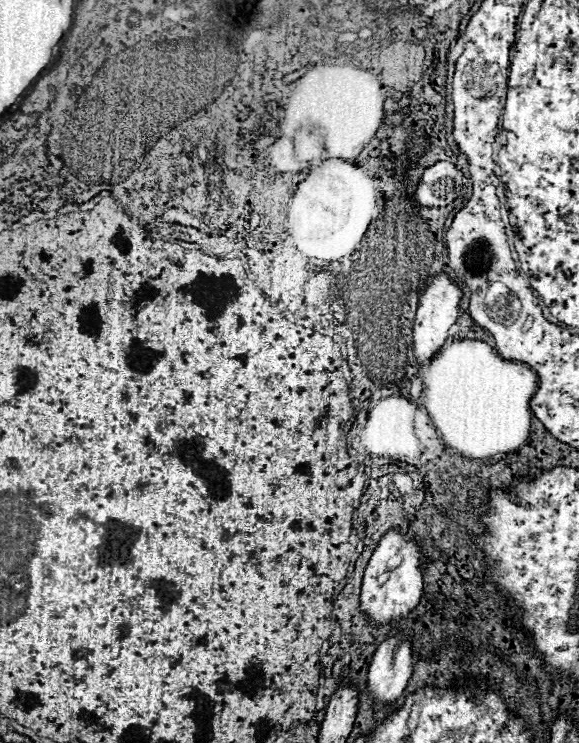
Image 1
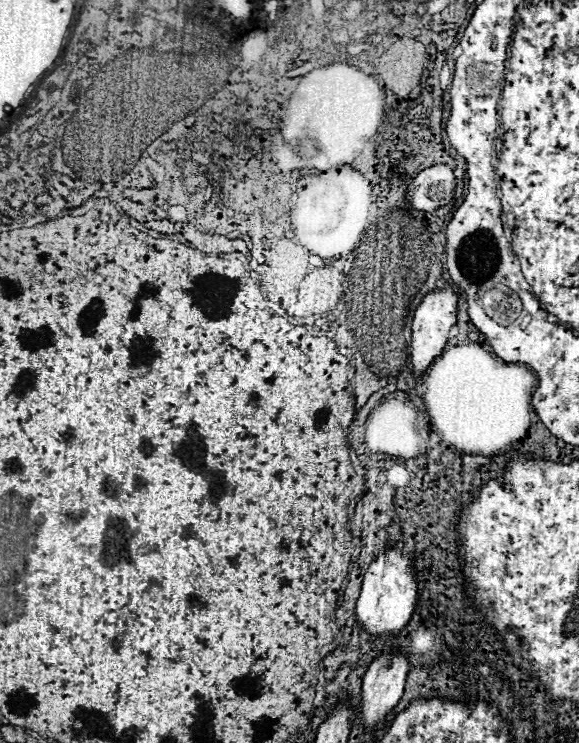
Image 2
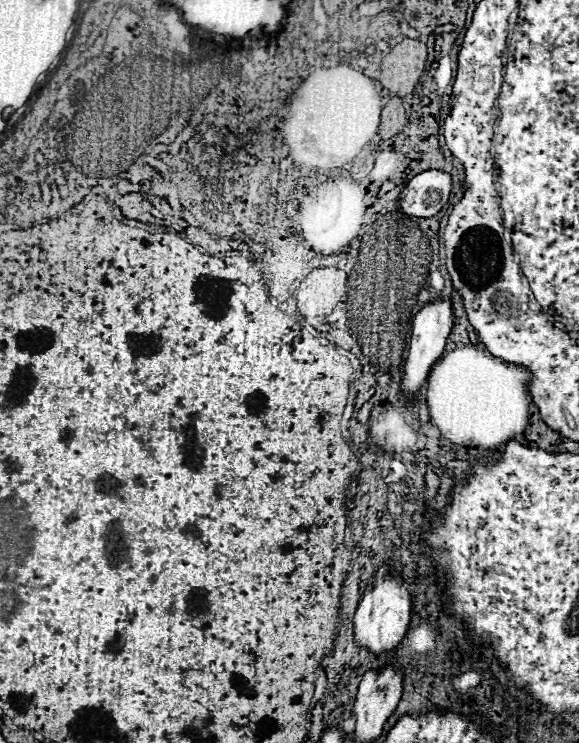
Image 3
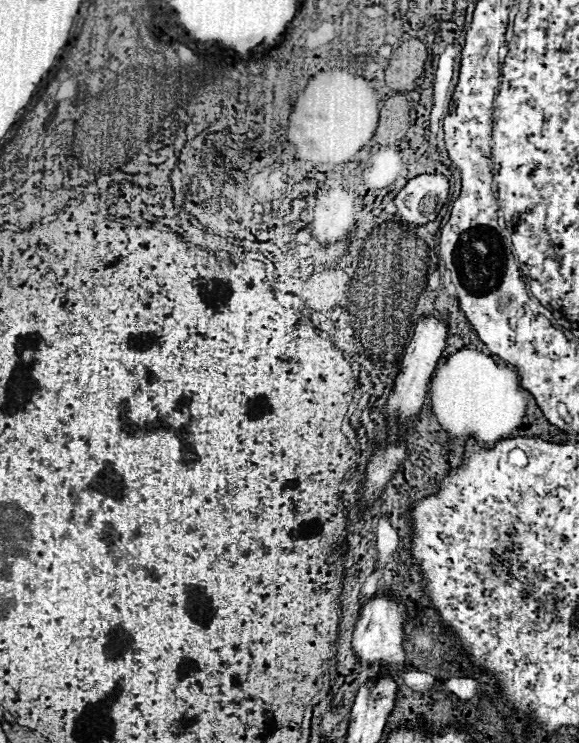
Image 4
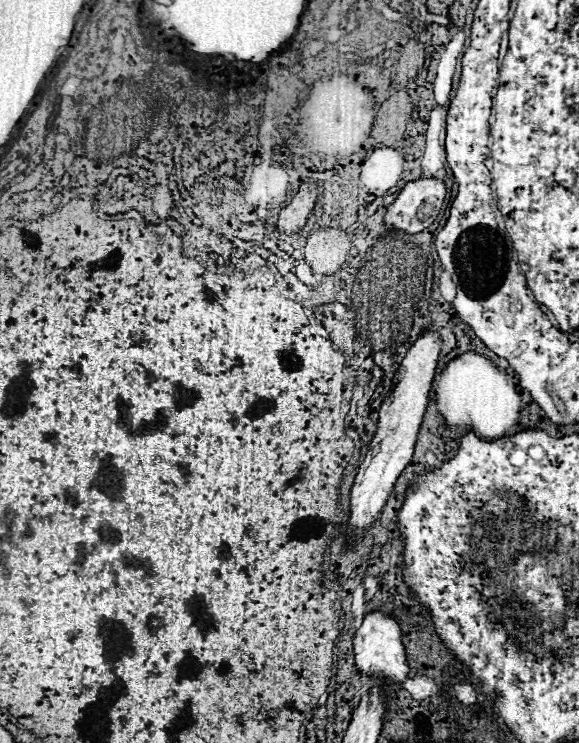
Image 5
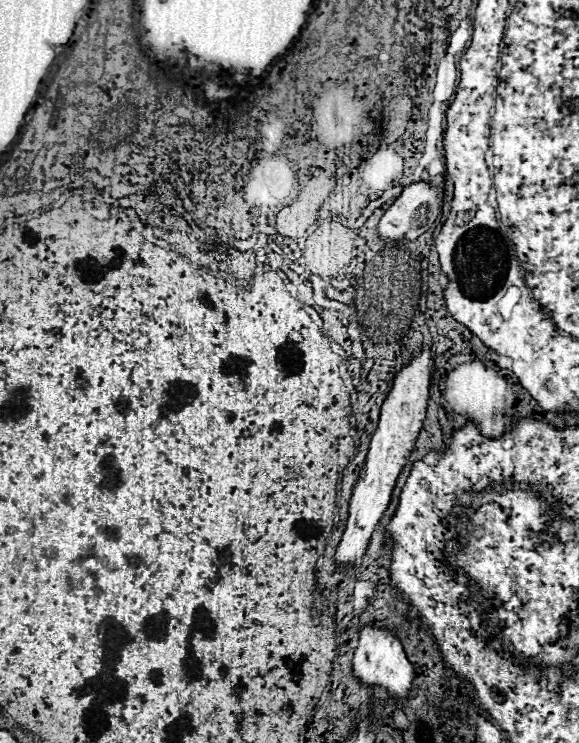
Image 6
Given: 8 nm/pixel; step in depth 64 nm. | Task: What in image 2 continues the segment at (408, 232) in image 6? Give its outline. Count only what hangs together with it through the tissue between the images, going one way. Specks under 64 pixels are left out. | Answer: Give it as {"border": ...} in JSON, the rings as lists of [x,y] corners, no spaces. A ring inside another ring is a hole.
{"border":[[[436,164],[422,170],[408,188],[408,202],[414,210],[432,212],[440,206],[446,206],[456,192],[456,176],[450,166]]]}

